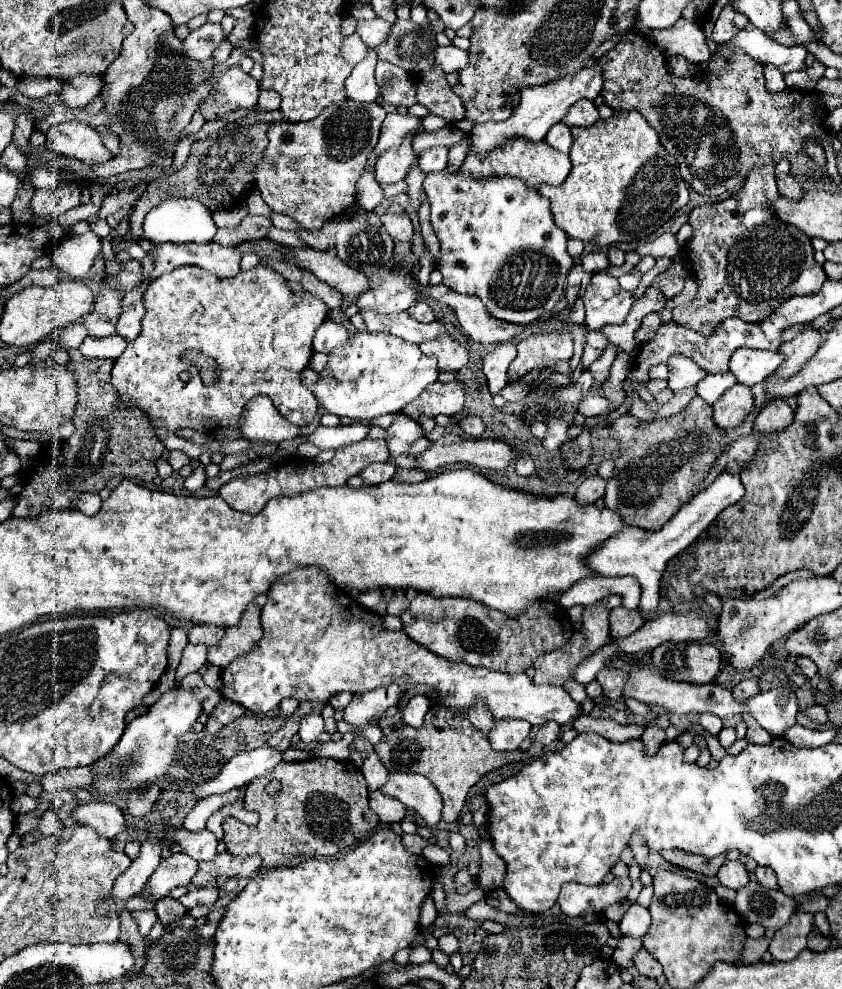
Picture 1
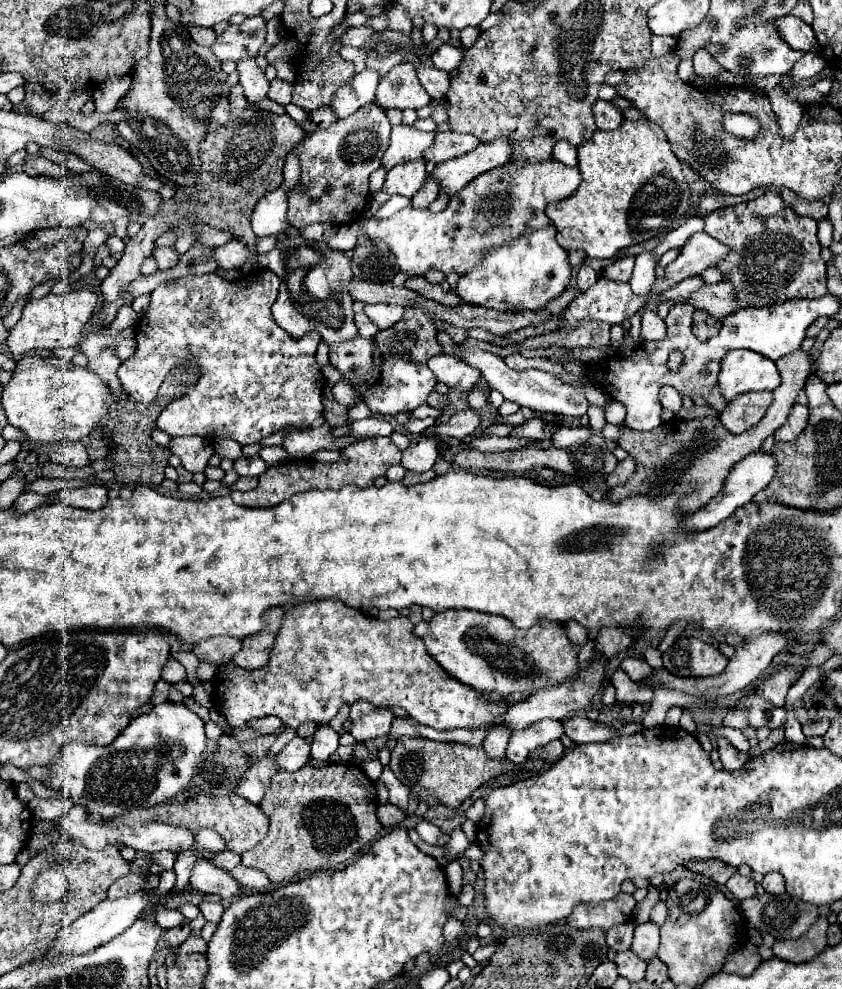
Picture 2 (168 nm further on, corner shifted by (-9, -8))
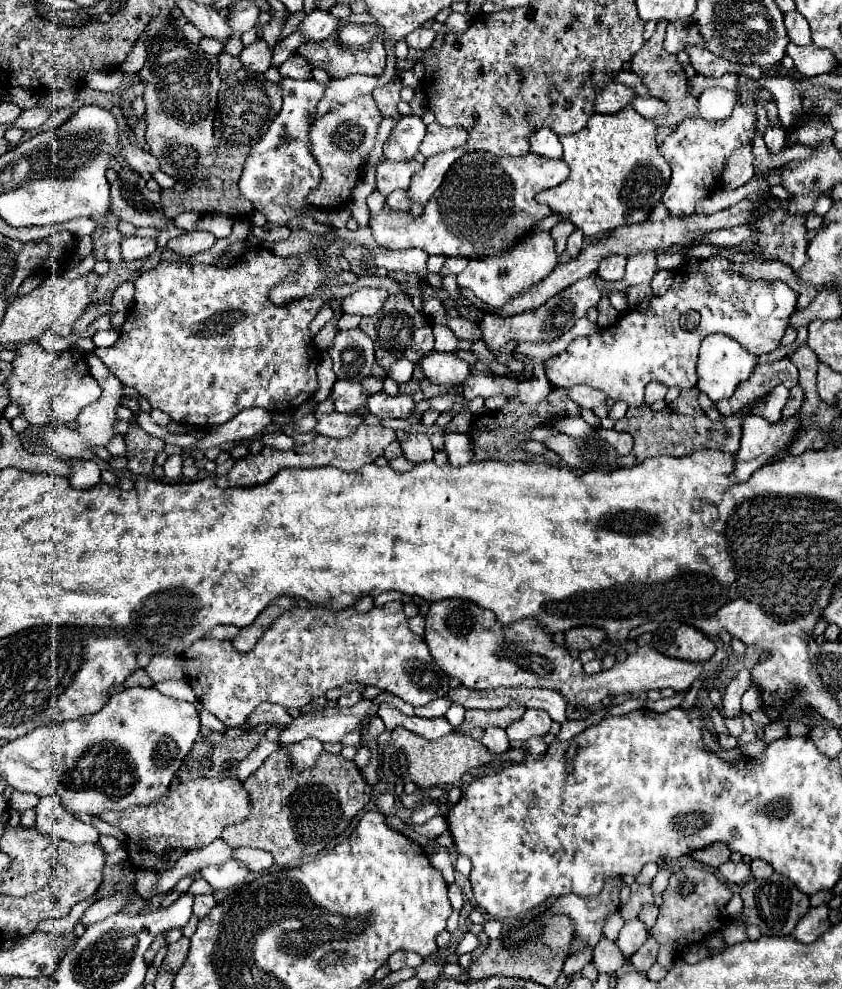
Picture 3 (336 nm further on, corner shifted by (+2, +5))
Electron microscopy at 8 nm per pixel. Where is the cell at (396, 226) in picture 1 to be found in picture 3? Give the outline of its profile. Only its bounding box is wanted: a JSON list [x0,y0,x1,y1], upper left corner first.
[369,151,569,257]

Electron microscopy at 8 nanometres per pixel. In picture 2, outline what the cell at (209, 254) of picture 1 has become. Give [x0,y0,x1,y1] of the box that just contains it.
[152,248,178,270]

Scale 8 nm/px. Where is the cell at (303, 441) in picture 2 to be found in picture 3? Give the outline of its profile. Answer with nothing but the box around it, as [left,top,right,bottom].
[315,413,363,437]

